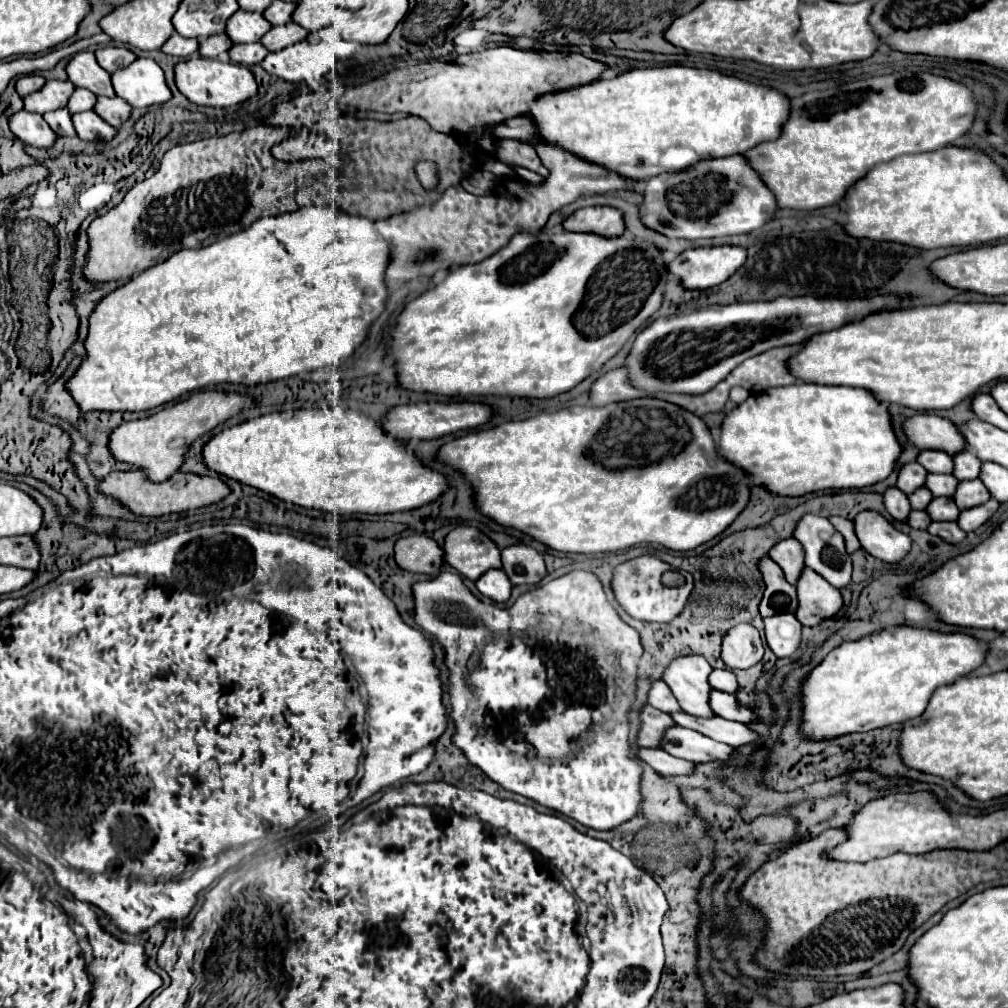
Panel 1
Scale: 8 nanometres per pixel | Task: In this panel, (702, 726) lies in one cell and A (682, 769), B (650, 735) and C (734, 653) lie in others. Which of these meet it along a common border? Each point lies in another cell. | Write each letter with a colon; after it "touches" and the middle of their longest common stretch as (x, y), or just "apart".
A: apart
B: touches (673, 719)
C: apart

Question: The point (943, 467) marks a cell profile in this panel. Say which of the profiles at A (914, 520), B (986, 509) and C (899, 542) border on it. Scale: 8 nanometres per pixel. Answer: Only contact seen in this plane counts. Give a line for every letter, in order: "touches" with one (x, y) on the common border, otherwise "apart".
A: apart
B: apart
C: apart

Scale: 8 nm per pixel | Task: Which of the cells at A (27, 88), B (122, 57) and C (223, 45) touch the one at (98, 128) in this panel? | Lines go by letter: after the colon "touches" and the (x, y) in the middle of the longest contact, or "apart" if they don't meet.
A: apart
B: apart
C: apart

